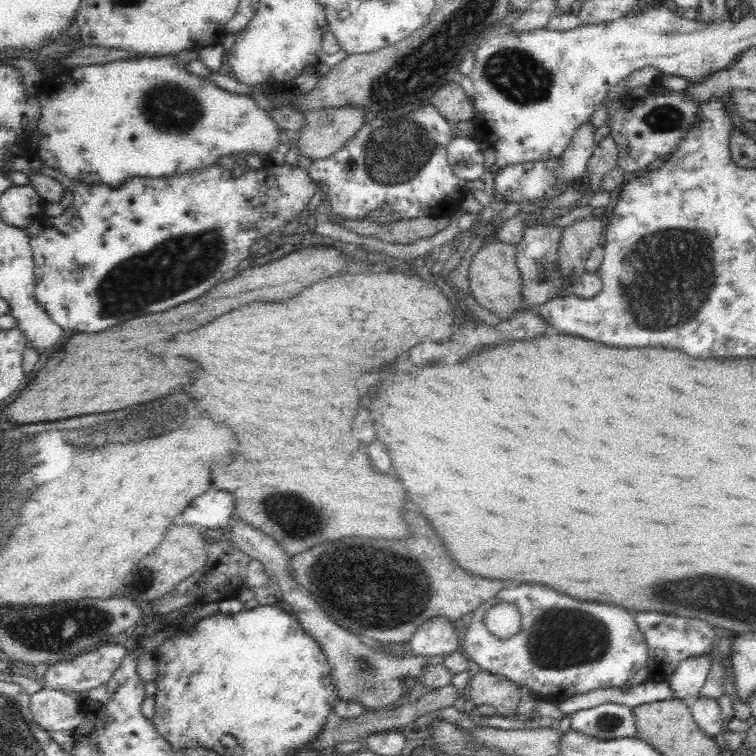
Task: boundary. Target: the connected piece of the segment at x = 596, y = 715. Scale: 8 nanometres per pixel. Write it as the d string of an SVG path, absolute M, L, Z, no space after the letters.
M614 702L578 710L568 717L572 730L602 740L632 737L636 732L631 708Z

